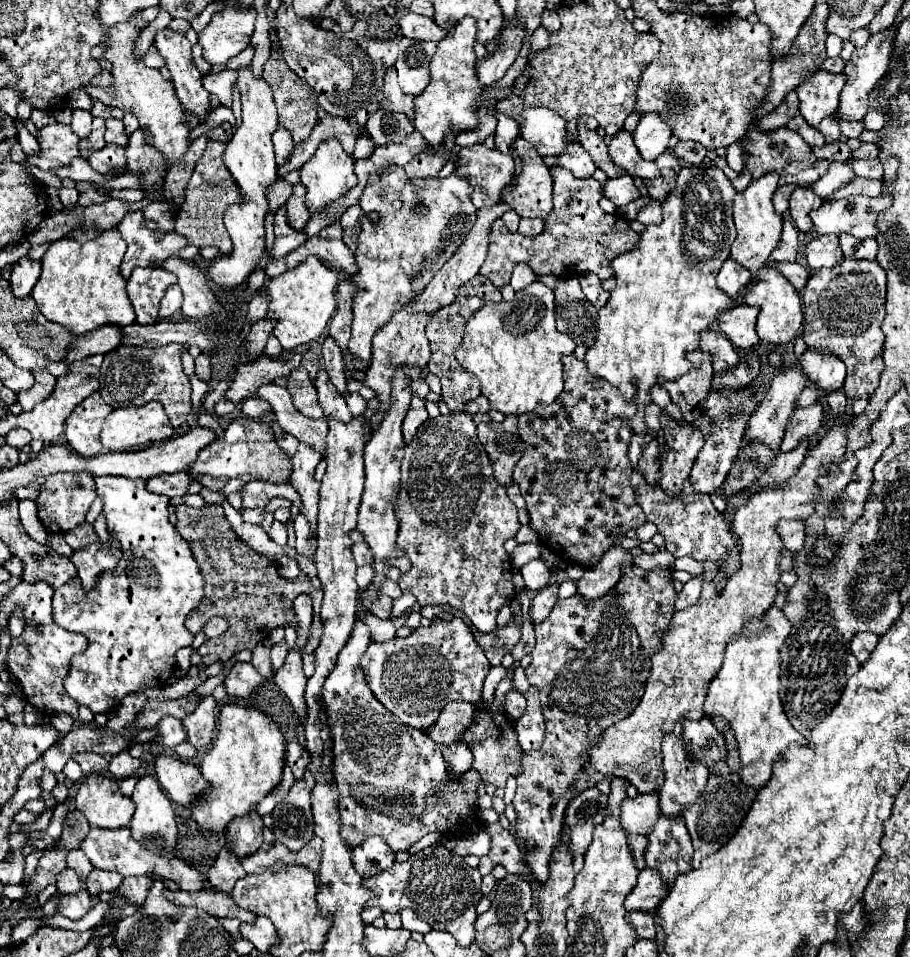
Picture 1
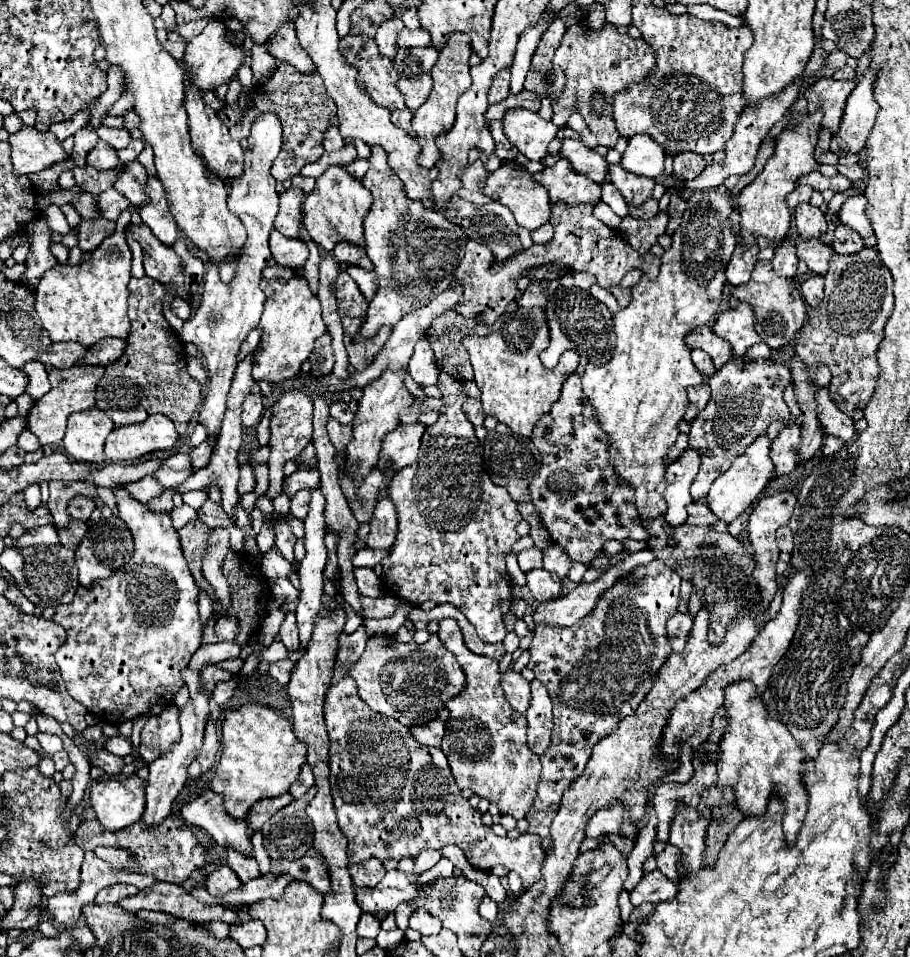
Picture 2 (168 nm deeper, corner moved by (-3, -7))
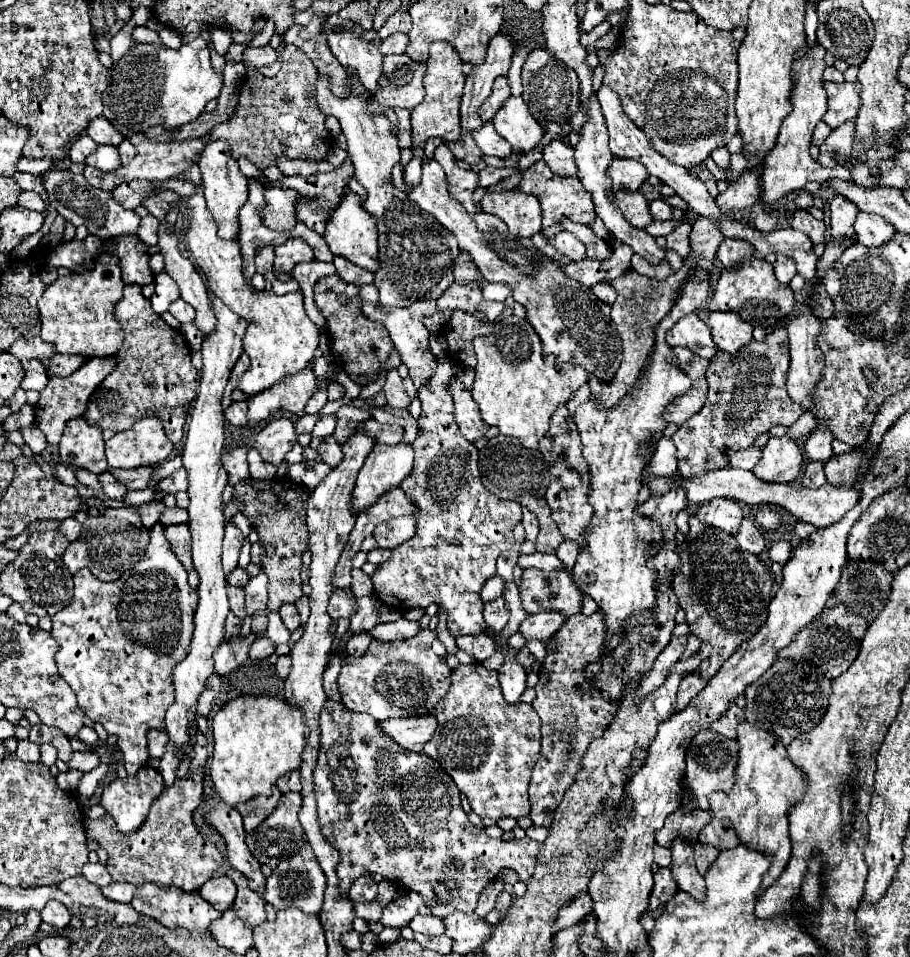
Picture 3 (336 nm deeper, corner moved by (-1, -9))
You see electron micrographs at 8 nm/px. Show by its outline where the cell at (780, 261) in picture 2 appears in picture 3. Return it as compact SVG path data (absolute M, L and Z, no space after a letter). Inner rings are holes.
M767 255L765 261L769 261L775 269L775 277L779 283L789 283L795 275L795 263L793 259L785 257L785 255Z

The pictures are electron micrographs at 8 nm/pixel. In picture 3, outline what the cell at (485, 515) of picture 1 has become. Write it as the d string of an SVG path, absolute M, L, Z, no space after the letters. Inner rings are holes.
M447 357L437 359L437 367L429 381L419 389L417 397L421 399L421 417L419 417L419 435L413 441L415 449L415 465L409 477L401 481L401 489L413 503L417 503L417 535L413 539L407 539L403 545L397 545L391 551L389 561L381 563L377 571L371 575L373 587L377 597L405 613L409 609L427 609L431 603L445 607L449 617L449 631L453 637L459 635L481 635L487 631L485 619L483 619L483 607L485 603L481 601L481 589L487 579L495 577L495 561L497 557L507 551L515 541L513 541L513 527L521 523L521 507L511 501L497 499L497 495L489 493L479 477L479 467L477 467L477 455L479 449L471 445L459 431L453 415L453 397L449 395L449 383L457 375L457 367L447 361Z

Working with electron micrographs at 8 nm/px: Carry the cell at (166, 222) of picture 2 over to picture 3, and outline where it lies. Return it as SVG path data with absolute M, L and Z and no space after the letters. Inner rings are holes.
M167 221L159 223L157 247L165 259L165 273L179 285L181 299L185 299L187 303L191 303L195 307L197 327L203 333L209 333L215 327L215 317L213 317L213 311L209 305L207 287L205 287L203 279L199 277L199 273L195 271L193 263L187 257L183 257L183 253L179 251L177 233L173 233L173 229L175 227L169 227Z

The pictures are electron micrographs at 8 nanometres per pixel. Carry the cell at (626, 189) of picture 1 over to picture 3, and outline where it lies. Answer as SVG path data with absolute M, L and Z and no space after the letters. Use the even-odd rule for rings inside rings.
M653 199L649 203L649 211L653 215L653 221L669 221L671 219L671 207L663 199Z

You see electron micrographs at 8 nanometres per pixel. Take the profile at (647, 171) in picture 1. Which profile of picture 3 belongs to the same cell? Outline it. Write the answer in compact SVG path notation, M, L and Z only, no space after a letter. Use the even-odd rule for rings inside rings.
M617 191L615 195L617 205L621 207L625 219L635 225L635 227L645 227L651 223L651 215L649 215L649 207L647 207L647 199L641 191Z

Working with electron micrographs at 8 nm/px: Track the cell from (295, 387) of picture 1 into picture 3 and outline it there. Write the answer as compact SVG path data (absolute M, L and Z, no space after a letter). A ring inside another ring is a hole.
M279 417L279 419L271 419L255 435L253 447L259 451L263 461L271 463L273 467L279 467L295 443L297 443L295 423L287 417Z

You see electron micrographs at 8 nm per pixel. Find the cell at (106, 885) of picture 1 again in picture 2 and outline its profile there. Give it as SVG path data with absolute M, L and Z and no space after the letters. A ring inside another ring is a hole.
M111 885L111 887L105 887L97 893L95 897L95 903L117 903L119 899L123 897L129 897L129 895L135 895L139 889L133 887L133 885Z

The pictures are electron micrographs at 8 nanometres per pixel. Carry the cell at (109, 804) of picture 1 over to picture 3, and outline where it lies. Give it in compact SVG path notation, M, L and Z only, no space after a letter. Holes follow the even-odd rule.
M143 767L133 779L115 779L101 791L99 805L115 819L121 833L141 827L151 803L163 793L163 779L157 769Z

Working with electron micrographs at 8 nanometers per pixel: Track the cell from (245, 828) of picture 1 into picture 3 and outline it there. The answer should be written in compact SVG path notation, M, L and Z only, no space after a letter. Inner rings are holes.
M229 869L227 877L231 877L233 883L237 885L237 897L235 897L235 903L233 903L233 909L237 911L237 915L249 927L261 925L265 921L265 899L263 899L263 893L251 891L249 885L247 885L245 875L241 875L235 869Z

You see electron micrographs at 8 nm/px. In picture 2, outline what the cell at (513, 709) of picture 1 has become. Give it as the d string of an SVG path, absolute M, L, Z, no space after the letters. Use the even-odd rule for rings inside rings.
M507 669L507 671L503 673L501 685L503 685L505 697L507 697L507 701L511 703L511 707L513 707L517 713L525 715L527 705L529 705L529 701L531 701L531 697L529 697L529 695L531 695L531 693L529 693L529 681L527 681L521 673L517 673L517 671L513 671L513 669Z

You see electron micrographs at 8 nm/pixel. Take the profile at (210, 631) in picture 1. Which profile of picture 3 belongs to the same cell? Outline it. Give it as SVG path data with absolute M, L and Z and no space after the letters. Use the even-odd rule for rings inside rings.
M229 613L227 615L227 623L225 623L225 639L229 641L231 637L237 637L237 633L239 633L239 629L241 629L241 621L233 615L233 613Z

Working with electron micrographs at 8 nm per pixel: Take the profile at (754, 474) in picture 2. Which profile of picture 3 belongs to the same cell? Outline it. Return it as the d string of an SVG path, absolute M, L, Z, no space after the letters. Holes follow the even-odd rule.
M711 499L703 503L695 515L705 523L723 529L725 533L735 535L743 519L743 509L741 503L735 499Z

